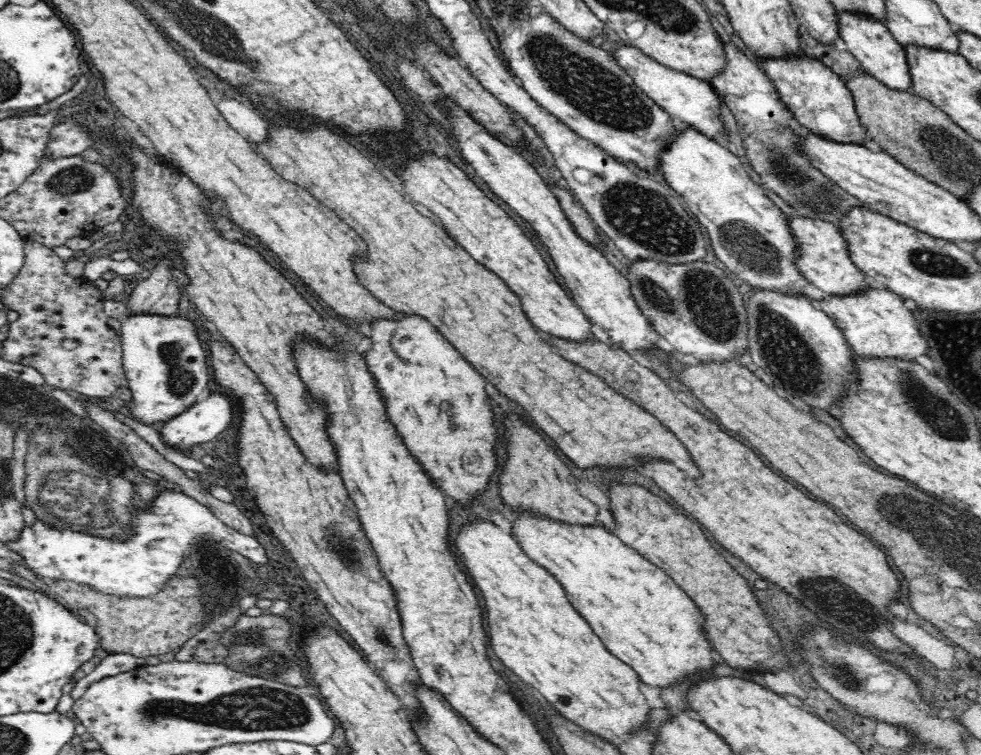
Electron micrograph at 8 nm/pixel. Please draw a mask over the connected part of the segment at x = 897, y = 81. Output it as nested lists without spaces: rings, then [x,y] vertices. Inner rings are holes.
[[[836,9],[838,36],[846,50],[860,62],[861,68],[876,80],[894,90],[910,91],[912,79],[906,65],[906,53],[901,45],[886,28],[883,21],[870,18],[860,12]]]

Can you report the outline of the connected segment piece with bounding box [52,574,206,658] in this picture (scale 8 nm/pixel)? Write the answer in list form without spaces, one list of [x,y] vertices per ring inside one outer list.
[[[172,576],[172,580],[154,596],[148,598],[124,598],[94,591],[92,587],[74,584],[72,582],[57,582],[52,584],[56,596],[62,597],[69,608],[85,608],[96,616],[97,626],[95,633],[100,637],[99,646],[109,654],[131,654],[138,658],[160,656],[174,648],[180,648],[189,638],[192,638],[202,628],[202,620],[206,620],[206,605],[200,603],[200,582],[190,576]]]

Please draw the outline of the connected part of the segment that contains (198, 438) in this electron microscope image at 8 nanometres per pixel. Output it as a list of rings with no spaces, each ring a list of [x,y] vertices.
[[[210,392],[188,410],[164,423],[158,432],[160,439],[167,448],[185,453],[192,450],[195,446],[213,442],[220,432],[228,428],[230,420],[232,420],[232,402],[230,398],[226,394]]]

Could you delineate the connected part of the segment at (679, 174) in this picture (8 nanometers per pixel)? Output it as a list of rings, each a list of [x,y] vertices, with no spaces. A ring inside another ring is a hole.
[[[677,121],[672,138],[664,141],[655,169],[658,179],[680,195],[684,208],[706,228],[716,258],[750,286],[804,294],[808,281],[794,267],[796,237],[790,235],[788,219],[752,181],[740,160],[720,141]]]

